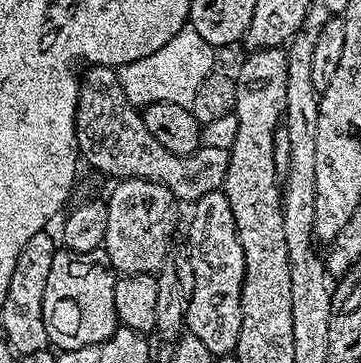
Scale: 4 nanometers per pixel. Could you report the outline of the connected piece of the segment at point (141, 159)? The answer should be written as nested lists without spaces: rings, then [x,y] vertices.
[[[90,66],[87,69],[87,74],[83,73],[80,78],[81,86],[78,92],[77,100],[77,116],[74,117],[74,131],[76,132],[77,146],[79,157],[86,163],[86,161],[96,170],[102,174],[114,177],[114,180],[121,180],[123,178],[142,178],[152,180],[153,182],[164,184],[170,192],[172,192],[174,198],[181,203],[187,202],[187,204],[193,204],[198,202],[201,196],[206,196],[209,192],[214,192],[221,189],[225,185],[228,160],[230,159],[229,150],[222,148],[214,148],[202,145],[198,148],[197,152],[189,154],[186,157],[176,156],[174,153],[169,152],[168,148],[165,148],[164,145],[160,144],[156,140],[152,132],[148,131],[148,128],[145,127],[141,111],[134,105],[131,101],[128,100],[127,93],[122,90],[122,85],[118,79],[117,73],[109,66]]]

